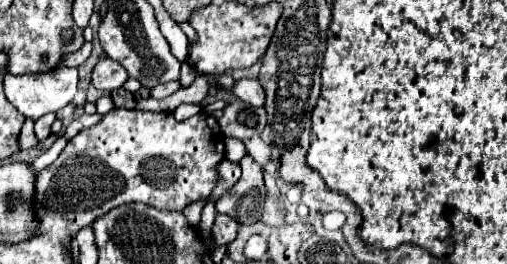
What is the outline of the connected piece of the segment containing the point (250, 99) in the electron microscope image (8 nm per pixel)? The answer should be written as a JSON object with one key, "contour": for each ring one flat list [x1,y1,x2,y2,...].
{"contour":[[241,79,241,81,237,81,235,87,233,87,233,93,241,101,245,101,245,103,249,103,253,107,263,107,265,105,265,91,263,91,263,87,261,87,261,83,257,79]]}

